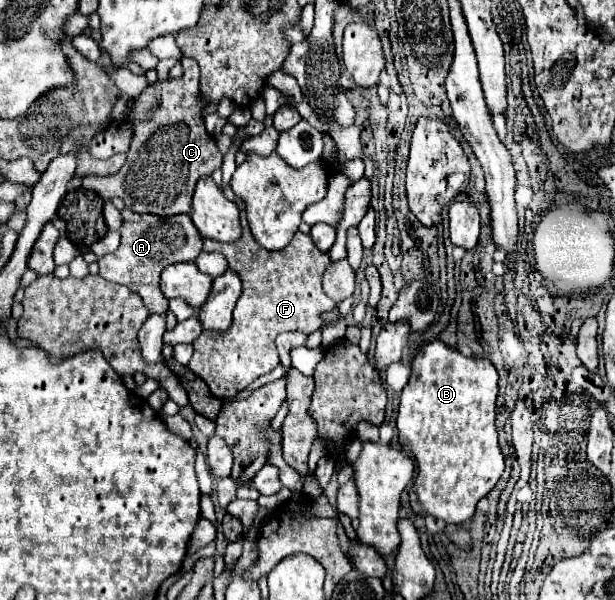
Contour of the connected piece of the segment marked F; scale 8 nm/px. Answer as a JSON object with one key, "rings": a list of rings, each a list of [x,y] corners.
{"rings":[[[229,185],[223,189],[223,193],[241,209],[241,239],[233,245],[221,245],[205,239],[203,251],[225,255],[229,267],[243,279],[243,293],[233,309],[233,321],[229,329],[225,333],[203,331],[193,341],[195,351],[187,365],[199,379],[207,383],[217,399],[235,397],[258,377],[277,367],[279,355],[275,337],[279,333],[298,330],[309,334],[319,330],[324,323],[321,314],[333,309],[333,301],[325,297],[321,287],[321,277],[331,259],[313,245],[311,235],[297,231],[285,249],[267,251],[251,235],[243,201],[231,191]]]}

